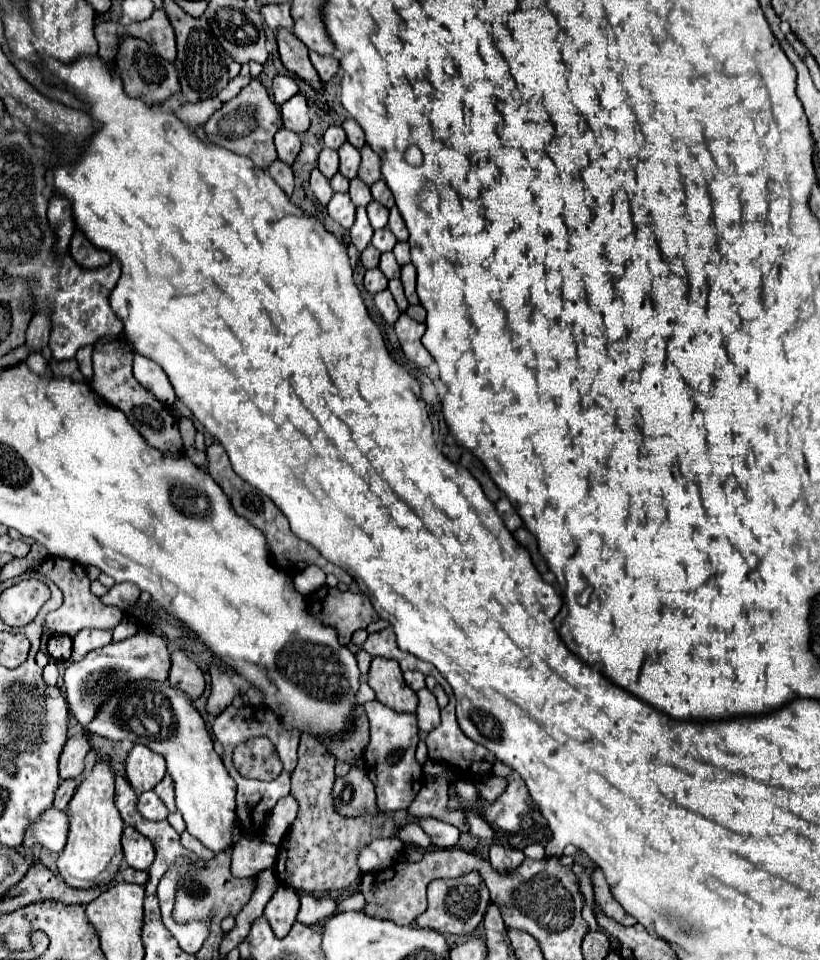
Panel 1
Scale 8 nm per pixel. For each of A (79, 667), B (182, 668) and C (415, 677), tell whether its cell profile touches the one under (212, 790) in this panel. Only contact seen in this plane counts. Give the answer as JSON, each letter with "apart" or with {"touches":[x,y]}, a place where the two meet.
{"A":{"touches":[102,704]},"B":{"touches":[178,691]},"C":"apart"}

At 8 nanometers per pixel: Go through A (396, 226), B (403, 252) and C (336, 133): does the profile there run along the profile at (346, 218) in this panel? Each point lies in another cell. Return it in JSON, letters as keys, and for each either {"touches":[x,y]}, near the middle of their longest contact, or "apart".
{"A":"apart","B":"apart","C":"apart"}

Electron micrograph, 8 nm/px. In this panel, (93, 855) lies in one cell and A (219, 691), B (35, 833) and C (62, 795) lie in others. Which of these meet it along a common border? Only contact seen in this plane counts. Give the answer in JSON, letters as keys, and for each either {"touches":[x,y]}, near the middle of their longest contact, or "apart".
{"A":"apart","B":{"touches":[67,832]},"C":{"touches":[73,794]}}

